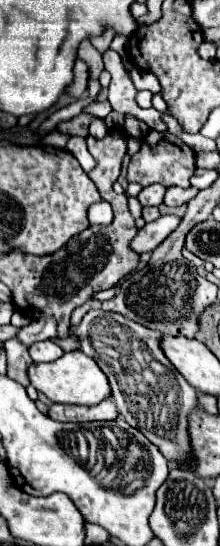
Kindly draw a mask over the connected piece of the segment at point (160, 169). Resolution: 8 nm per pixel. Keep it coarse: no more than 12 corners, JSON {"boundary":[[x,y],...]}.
{"boundary":[[148,130],[128,182],[190,186],[194,150],[176,134]]}

